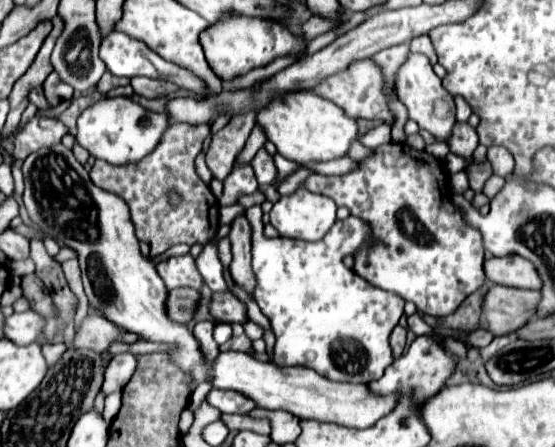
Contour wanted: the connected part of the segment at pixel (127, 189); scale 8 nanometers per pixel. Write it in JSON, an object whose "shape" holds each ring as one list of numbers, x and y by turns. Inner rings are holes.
{"shape":[[169,125,157,147,139,163,111,165,107,161,97,159,89,173,91,181,97,187,119,195,129,205,135,235,139,241,147,241,151,245,151,257,165,253,177,243,205,245,215,237,219,229,217,197,211,193,209,185,199,179,195,171,195,157,199,155,207,135,209,125],[169,189,181,189,181,197,185,197,185,201,181,201,181,207,169,209]]}

